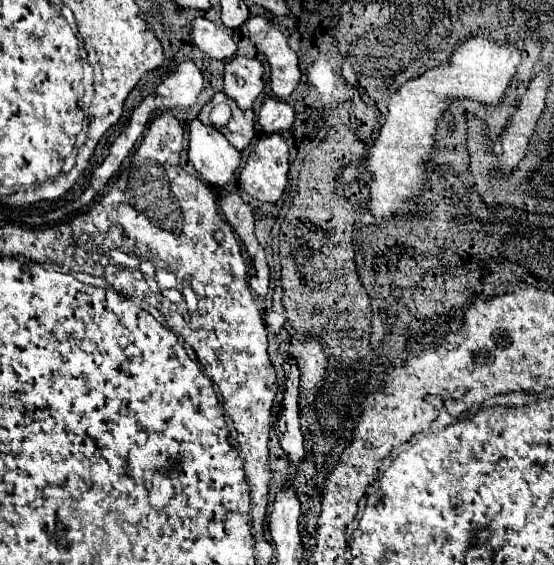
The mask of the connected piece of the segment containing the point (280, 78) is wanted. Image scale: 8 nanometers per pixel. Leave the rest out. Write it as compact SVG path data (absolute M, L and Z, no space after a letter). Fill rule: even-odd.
M254 16L246 24L248 38L260 54L266 56L272 72L272 92L276 98L286 100L300 82L300 66L296 52L288 46L286 36L264 16Z

